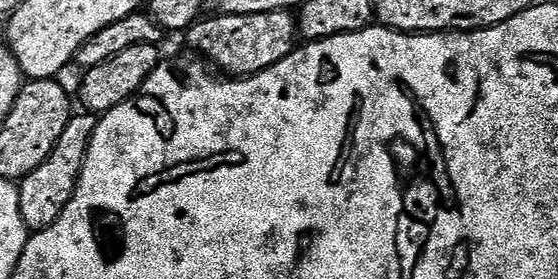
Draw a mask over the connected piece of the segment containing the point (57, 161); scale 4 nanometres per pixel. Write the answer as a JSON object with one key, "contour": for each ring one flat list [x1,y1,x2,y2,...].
{"contour":[[93,114,80,115,70,115,67,130,63,130,53,153,32,174,20,181,19,210,23,214,23,222,31,230,40,230,54,224,59,214,63,214,67,202,71,202,77,184,81,181,81,171,91,146,91,138,97,129,98,117]]}

